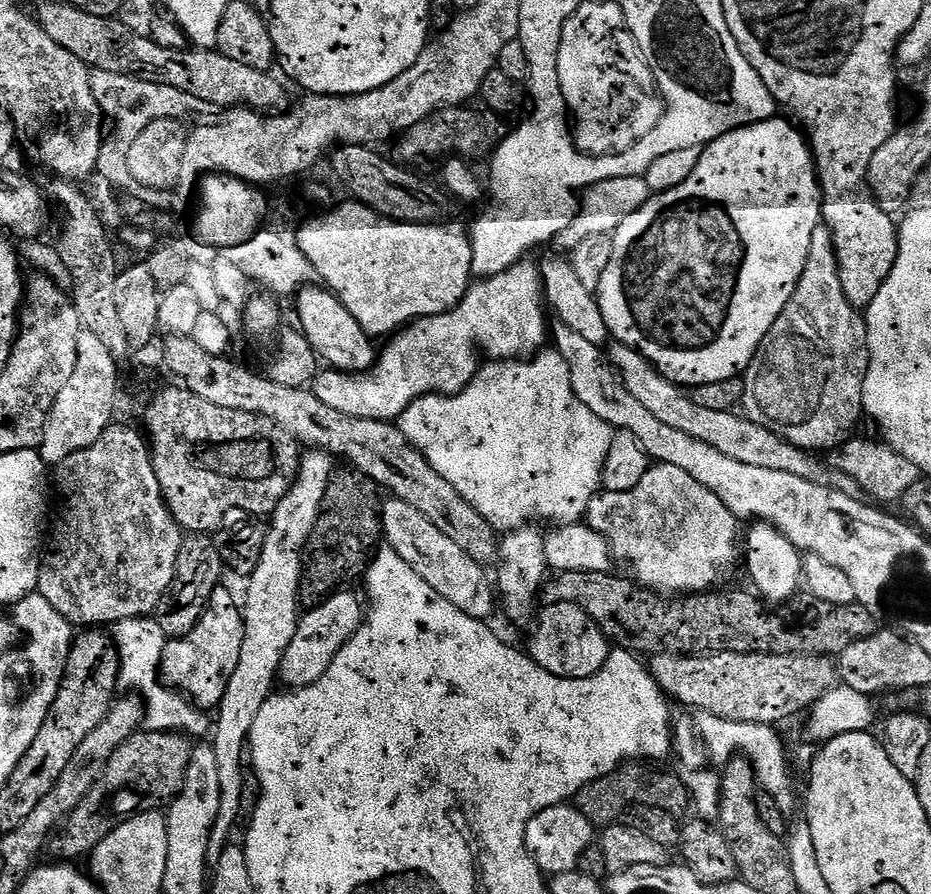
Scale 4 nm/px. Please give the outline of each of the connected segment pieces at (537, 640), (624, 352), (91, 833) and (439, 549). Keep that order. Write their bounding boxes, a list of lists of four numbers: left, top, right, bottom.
[[526,603,606,680],[606,342,833,486],[53,730,189,862],[378,498,478,616]]

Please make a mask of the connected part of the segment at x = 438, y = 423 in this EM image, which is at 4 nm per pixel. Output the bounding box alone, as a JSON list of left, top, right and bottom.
[398,354,610,534]

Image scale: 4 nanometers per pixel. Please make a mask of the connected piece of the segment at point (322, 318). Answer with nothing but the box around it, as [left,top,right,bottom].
[296,286,376,374]

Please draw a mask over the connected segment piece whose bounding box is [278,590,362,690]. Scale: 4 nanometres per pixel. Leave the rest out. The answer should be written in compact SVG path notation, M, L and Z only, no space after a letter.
M337 591L327 599L316 605L315 608L305 611L299 617L299 623L290 644L281 656L278 680L288 690L305 688L308 684L316 684L324 677L324 671L329 662L336 656L336 651L357 630L362 623L362 600L352 592Z

